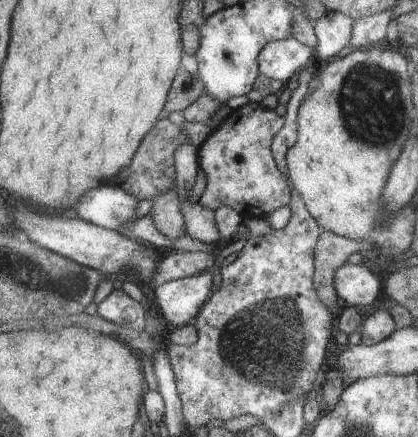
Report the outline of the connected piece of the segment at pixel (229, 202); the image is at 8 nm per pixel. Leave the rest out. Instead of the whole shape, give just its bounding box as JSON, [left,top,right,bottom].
[197,102,291,218]

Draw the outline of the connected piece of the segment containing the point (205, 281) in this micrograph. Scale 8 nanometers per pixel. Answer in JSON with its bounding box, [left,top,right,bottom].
[155,270,212,330]

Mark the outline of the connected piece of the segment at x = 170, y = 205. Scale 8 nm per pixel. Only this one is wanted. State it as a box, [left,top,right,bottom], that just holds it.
[148,186,187,240]

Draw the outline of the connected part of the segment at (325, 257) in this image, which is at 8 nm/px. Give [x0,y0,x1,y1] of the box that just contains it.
[315,231,375,312]

